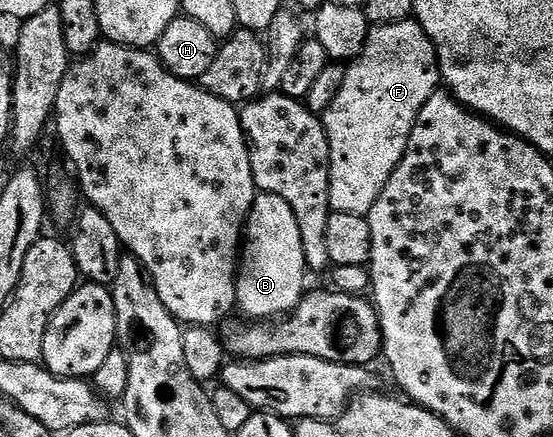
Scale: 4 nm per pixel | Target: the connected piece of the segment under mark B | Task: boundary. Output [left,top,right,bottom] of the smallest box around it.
[235,192,309,320]

